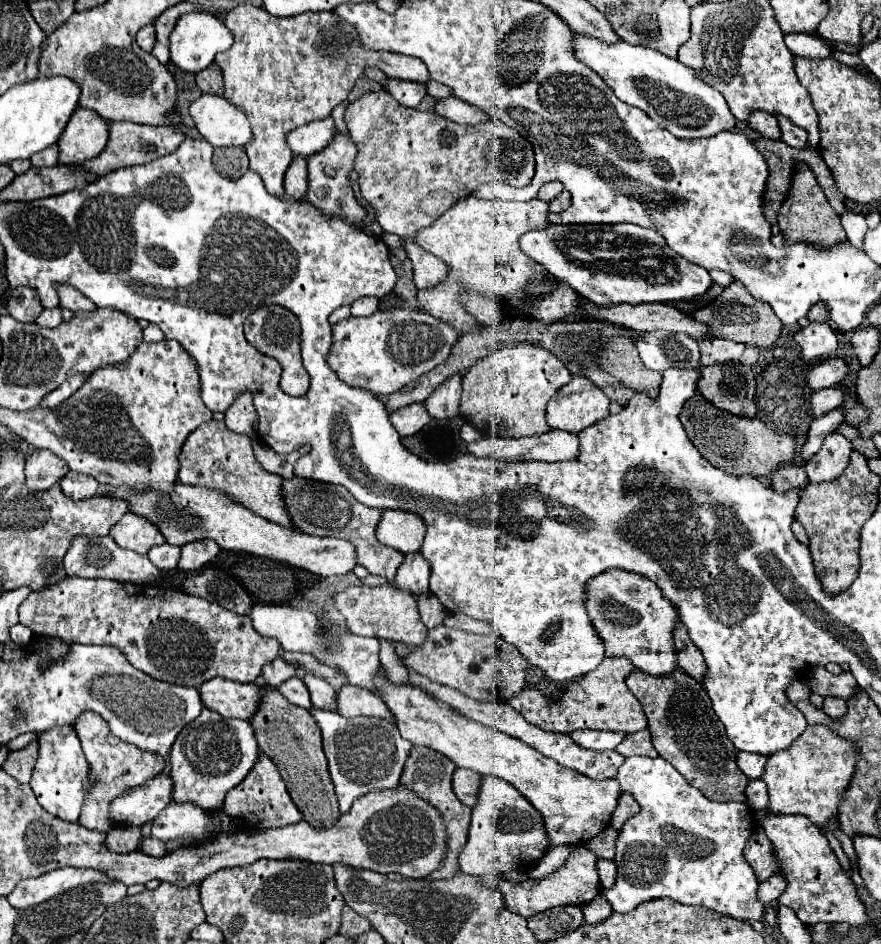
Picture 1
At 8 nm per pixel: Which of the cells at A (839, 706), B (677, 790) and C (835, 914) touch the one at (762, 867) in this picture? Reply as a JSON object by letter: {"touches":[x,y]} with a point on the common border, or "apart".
{"A":"apart","B":{"touches":[750,864]},"C":{"touches":[773,847]}}

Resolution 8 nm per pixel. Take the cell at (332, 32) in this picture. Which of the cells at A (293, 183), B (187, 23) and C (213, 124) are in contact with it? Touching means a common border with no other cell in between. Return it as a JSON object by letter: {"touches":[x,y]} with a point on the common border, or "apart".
{"A":{"touches":[284,174]},"B":{"touches":[232,37]},"C":{"touches":[244,115]}}

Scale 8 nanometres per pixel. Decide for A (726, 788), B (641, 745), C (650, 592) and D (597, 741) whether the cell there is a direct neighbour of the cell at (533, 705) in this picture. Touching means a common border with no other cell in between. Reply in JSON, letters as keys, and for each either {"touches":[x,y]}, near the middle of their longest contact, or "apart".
{"A":{"touches":[635,697]},"B":{"touches":[637,731]},"C":{"touches":[622,657]},"D":{"touches":[600,729]}}

